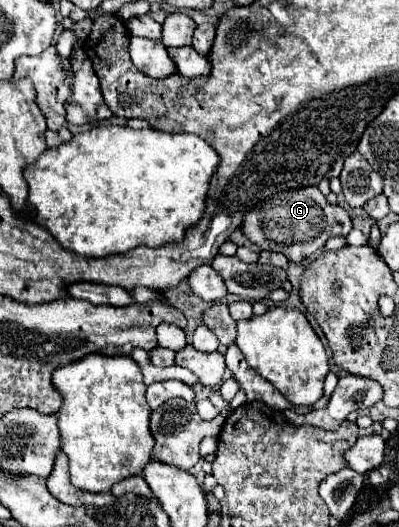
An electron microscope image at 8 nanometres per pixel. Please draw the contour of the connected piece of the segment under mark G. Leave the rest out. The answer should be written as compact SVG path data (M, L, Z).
M317 186L295 188L275 194L259 208L251 210L245 216L243 232L263 250L281 252L289 258L289 262L301 262L321 250L329 238L347 236L353 228L351 216L341 206L331 206Z

